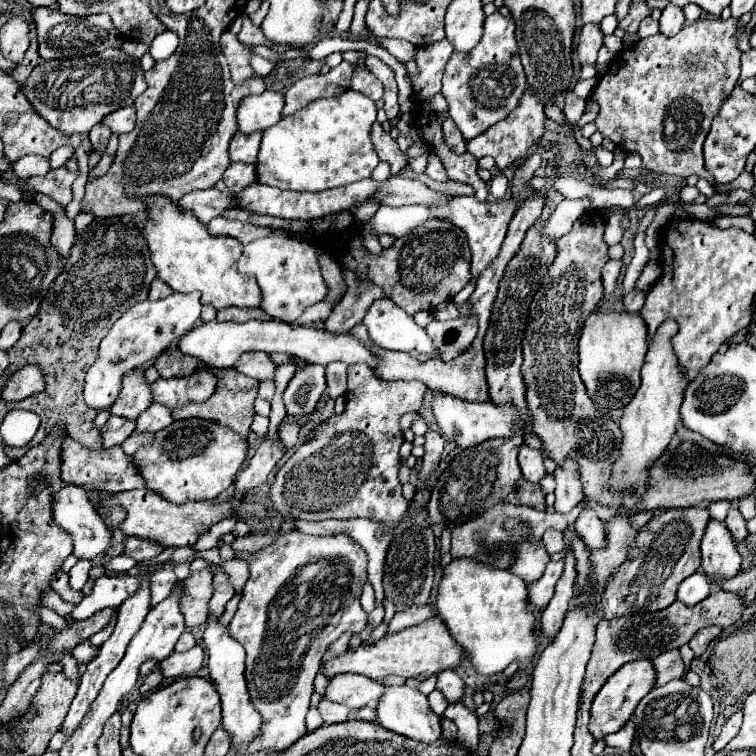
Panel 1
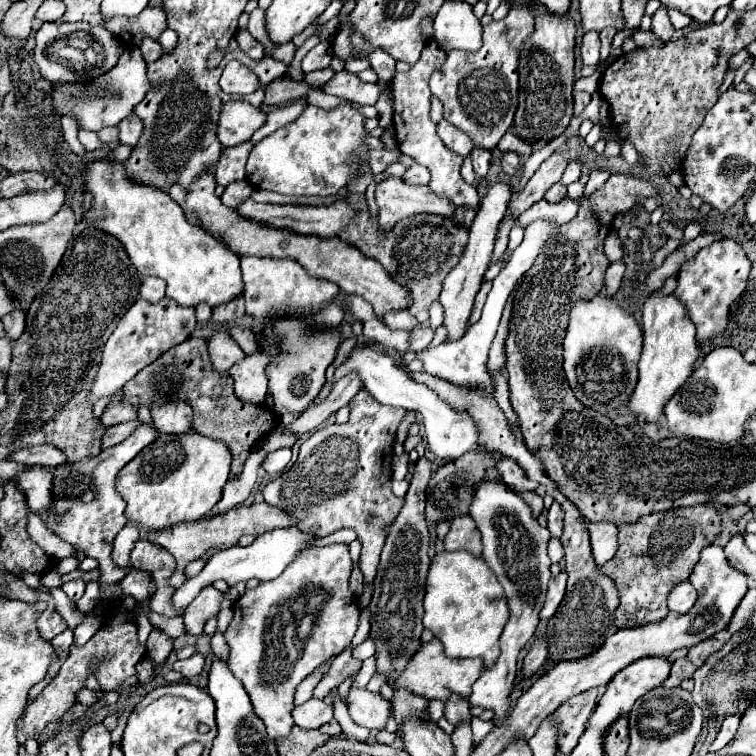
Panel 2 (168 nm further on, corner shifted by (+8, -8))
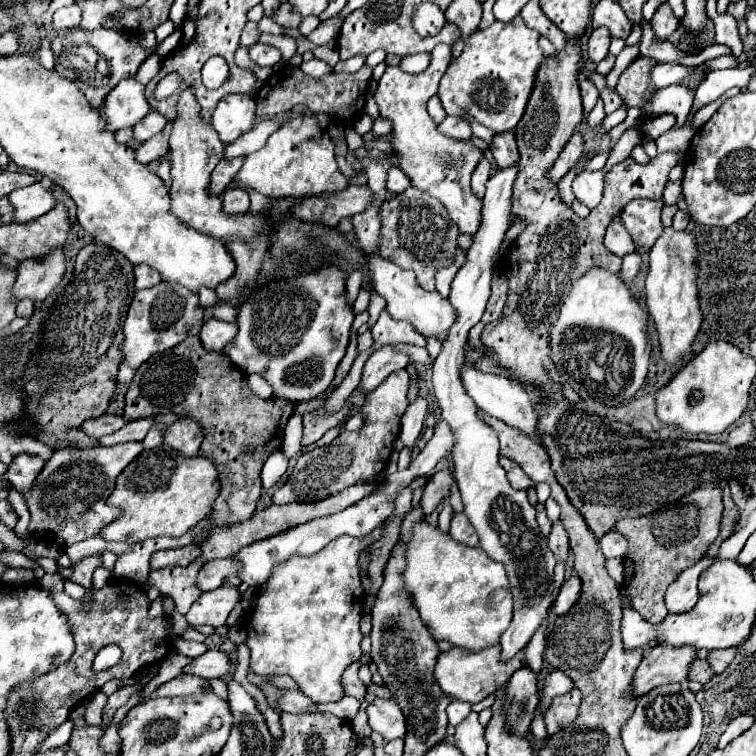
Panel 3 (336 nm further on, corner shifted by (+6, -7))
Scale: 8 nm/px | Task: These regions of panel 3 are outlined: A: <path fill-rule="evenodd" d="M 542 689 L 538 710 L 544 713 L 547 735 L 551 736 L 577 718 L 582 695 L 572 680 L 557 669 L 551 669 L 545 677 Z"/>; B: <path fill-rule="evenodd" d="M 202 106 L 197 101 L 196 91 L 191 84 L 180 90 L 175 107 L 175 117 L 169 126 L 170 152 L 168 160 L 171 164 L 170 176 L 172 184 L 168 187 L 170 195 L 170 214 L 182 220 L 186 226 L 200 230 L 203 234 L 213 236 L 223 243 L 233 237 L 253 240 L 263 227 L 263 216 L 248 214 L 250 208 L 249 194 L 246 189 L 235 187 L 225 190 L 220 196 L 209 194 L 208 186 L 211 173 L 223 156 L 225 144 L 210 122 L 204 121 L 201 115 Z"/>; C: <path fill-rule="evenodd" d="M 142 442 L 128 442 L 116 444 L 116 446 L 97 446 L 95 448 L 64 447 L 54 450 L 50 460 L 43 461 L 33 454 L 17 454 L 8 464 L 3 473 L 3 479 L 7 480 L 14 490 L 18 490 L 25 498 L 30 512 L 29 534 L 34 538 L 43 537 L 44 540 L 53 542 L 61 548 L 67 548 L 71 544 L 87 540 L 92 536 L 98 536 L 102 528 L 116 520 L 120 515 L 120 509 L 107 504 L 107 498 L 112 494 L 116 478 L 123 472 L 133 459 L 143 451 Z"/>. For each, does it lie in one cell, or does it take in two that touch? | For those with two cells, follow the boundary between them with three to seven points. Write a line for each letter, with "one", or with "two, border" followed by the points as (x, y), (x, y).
A: two, border (573, 686), (565, 693), (555, 696), (543, 712)
B: two, border (220, 196), (221, 208), (229, 215), (247, 213)
C: two, border (45, 461), (35, 475), (32, 485), (22, 493)

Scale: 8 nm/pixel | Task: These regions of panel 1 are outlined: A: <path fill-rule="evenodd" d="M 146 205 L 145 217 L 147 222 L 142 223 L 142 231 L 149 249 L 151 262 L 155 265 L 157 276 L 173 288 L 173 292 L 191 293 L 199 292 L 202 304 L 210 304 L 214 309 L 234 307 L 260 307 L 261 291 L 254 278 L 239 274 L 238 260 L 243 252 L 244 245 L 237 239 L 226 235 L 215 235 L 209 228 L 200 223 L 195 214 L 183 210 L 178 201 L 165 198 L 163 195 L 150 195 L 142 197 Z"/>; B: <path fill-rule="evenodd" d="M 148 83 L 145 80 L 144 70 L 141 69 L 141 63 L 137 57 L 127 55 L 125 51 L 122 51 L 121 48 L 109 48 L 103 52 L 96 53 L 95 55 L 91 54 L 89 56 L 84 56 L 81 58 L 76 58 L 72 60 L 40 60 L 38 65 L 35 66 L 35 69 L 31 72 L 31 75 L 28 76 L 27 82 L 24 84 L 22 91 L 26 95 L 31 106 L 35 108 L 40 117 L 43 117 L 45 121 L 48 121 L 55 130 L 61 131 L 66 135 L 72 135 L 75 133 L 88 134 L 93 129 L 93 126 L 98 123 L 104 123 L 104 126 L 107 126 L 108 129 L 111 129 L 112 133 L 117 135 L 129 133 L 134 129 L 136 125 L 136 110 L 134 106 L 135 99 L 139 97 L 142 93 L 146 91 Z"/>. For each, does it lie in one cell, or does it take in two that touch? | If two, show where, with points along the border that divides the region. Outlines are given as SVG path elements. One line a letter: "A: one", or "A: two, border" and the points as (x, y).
A: one
B: two, border (133, 106), (121, 106), (117, 110), (112, 110), (102, 122)

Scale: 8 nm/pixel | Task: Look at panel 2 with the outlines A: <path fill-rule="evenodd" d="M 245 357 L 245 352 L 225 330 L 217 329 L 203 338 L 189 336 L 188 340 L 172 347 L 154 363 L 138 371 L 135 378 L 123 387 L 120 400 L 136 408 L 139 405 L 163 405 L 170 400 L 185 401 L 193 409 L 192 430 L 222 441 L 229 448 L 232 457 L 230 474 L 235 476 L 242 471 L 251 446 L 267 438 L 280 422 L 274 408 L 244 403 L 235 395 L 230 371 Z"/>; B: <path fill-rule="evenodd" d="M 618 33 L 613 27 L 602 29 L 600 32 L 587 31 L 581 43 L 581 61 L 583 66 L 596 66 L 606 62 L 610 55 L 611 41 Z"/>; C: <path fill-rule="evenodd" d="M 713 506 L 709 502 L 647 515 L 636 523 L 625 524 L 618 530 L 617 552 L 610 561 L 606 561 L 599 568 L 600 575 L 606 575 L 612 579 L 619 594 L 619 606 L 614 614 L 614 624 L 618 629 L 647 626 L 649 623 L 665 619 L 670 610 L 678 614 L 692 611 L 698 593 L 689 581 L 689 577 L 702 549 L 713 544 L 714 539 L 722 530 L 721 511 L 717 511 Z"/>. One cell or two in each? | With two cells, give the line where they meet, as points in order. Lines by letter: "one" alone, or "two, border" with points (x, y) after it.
A: two, border (207, 337), (207, 354), (211, 365), (221, 374), (229, 376)
B: two, border (600, 32), (599, 47), (600, 61)
C: two, border (688, 580), (679, 582), (668, 593), (666, 602), (670, 609)

